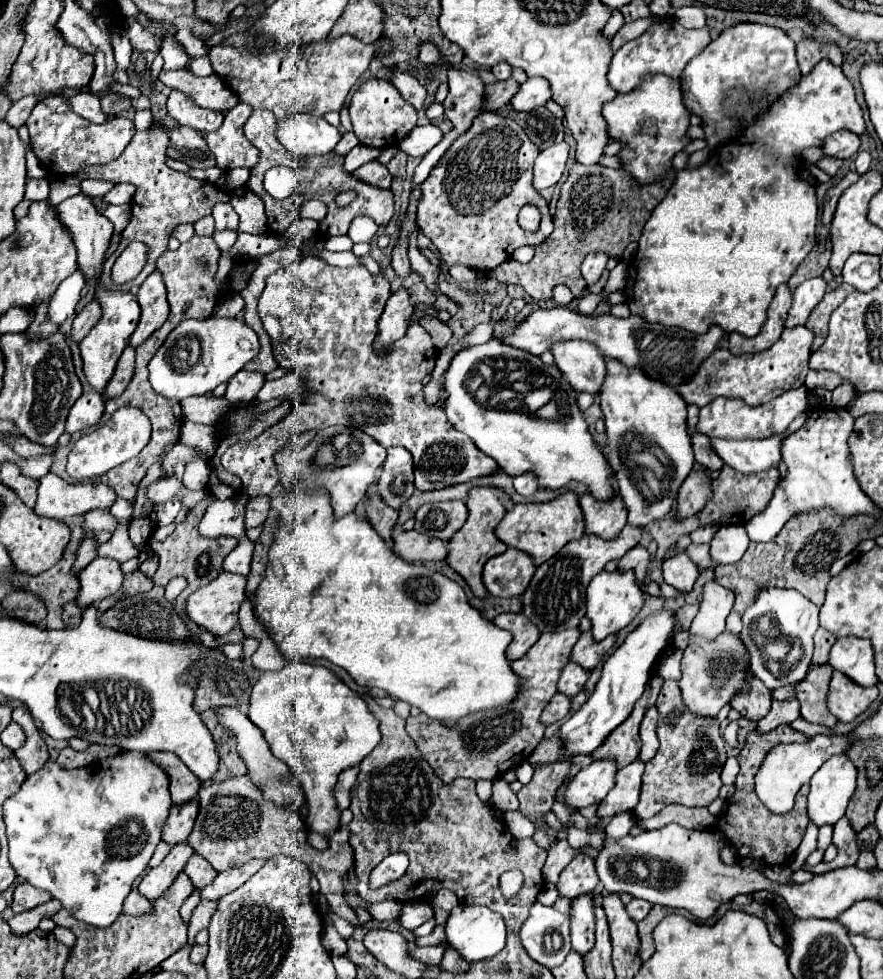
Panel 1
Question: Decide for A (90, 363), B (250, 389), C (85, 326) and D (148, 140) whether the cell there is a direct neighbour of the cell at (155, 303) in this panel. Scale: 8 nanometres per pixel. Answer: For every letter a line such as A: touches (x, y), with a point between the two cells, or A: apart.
A: touches (139, 318)
B: apart
C: apart
D: touches (146, 277)

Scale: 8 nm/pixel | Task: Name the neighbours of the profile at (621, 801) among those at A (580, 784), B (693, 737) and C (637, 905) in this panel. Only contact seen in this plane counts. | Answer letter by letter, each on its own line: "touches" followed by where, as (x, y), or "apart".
A: touches (610, 789)
B: touches (640, 787)
C: apart

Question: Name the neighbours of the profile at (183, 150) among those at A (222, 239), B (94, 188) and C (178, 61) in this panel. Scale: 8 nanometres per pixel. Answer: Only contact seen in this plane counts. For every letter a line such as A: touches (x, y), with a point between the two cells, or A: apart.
A: apart
B: apart
C: apart

